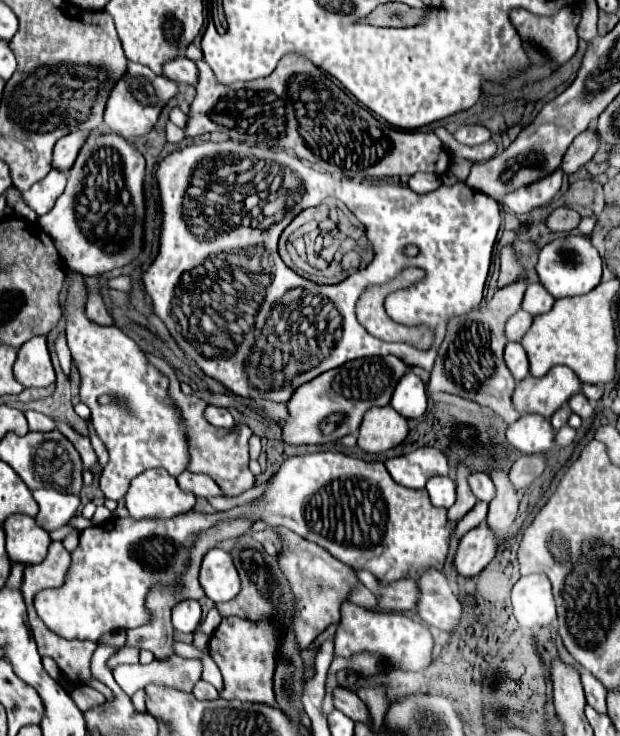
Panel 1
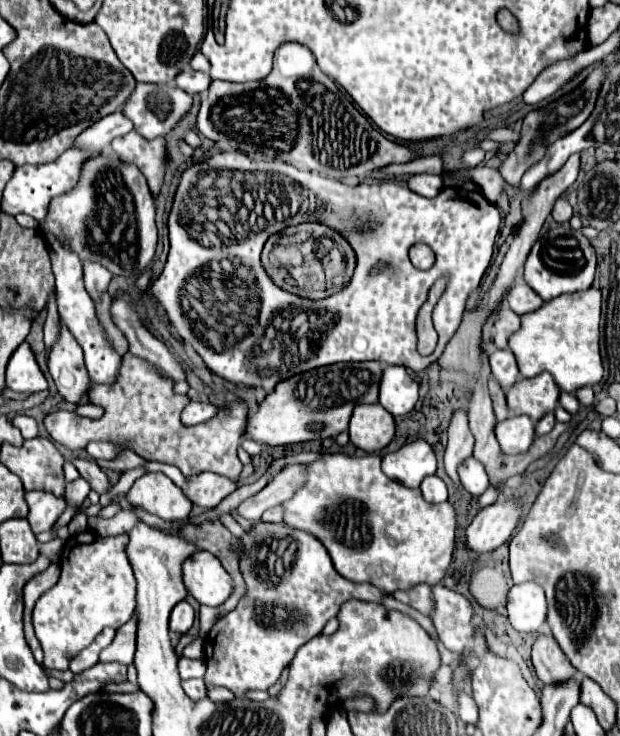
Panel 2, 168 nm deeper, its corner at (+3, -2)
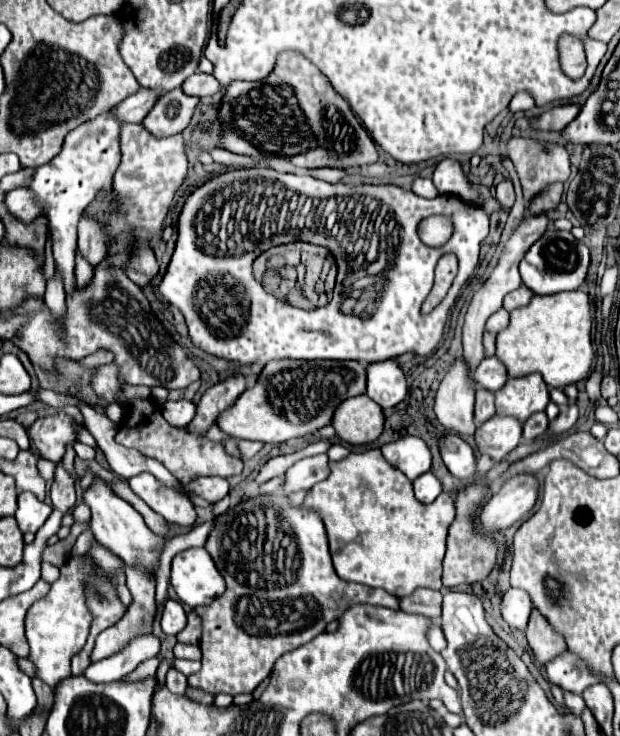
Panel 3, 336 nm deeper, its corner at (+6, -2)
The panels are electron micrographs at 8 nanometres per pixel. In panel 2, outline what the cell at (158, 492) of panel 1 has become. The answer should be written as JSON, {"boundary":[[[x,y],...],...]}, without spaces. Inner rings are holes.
{"boundary":[[[145,473],[139,477],[127,493],[127,499],[165,521],[183,521],[191,513],[191,501],[161,473]]]}

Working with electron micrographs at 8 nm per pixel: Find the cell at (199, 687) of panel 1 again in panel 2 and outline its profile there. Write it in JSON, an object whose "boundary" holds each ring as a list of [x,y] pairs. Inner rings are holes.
{"boundary":[[[187,679],[187,681],[183,681],[181,687],[183,687],[183,691],[185,691],[193,701],[207,697],[207,689],[205,689],[203,679]]]}

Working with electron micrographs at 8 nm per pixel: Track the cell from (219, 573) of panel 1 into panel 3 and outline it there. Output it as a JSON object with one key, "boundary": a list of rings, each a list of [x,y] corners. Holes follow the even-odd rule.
{"boundary":[[[204,547],[178,553],[172,559],[172,587],[190,607],[212,603],[224,591],[224,579]]]}

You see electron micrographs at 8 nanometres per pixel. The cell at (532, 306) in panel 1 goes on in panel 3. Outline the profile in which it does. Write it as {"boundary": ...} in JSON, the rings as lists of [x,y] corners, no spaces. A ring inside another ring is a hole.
{"boundary":[[[520,285],[516,291],[510,291],[506,297],[504,297],[504,309],[506,311],[514,311],[518,307],[524,307],[530,303],[530,299],[534,297],[534,293],[526,287],[526,285]]]}

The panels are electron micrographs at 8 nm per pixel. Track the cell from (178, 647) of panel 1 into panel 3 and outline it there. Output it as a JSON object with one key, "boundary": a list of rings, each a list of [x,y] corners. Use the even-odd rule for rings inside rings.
{"boundary":[[[176,643],[174,657],[176,659],[200,659],[200,647],[188,645],[188,643]]]}

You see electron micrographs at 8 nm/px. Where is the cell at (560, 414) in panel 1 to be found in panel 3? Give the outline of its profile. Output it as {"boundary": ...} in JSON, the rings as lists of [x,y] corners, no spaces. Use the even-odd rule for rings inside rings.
{"boundary":[[[542,411],[542,413],[538,413],[538,415],[532,415],[526,423],[524,423],[524,441],[534,441],[536,437],[540,437],[540,435],[544,435],[546,433],[546,427],[548,427],[548,417],[546,417],[546,413]]]}

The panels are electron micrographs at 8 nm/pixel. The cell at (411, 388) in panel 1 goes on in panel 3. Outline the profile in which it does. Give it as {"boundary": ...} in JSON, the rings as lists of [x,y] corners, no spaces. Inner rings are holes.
{"boundary":[[[382,361],[368,365],[368,391],[366,395],[374,399],[382,409],[396,407],[408,395],[406,375],[396,361]]]}

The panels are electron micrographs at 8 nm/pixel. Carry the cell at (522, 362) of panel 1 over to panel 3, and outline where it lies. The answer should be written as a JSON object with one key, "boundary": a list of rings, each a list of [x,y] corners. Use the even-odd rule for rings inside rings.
{"boundary":[[[492,355],[492,357],[486,357],[478,365],[478,371],[474,373],[474,379],[478,379],[478,385],[482,385],[484,389],[498,391],[508,381],[508,371],[506,371],[504,363],[496,355]]]}

